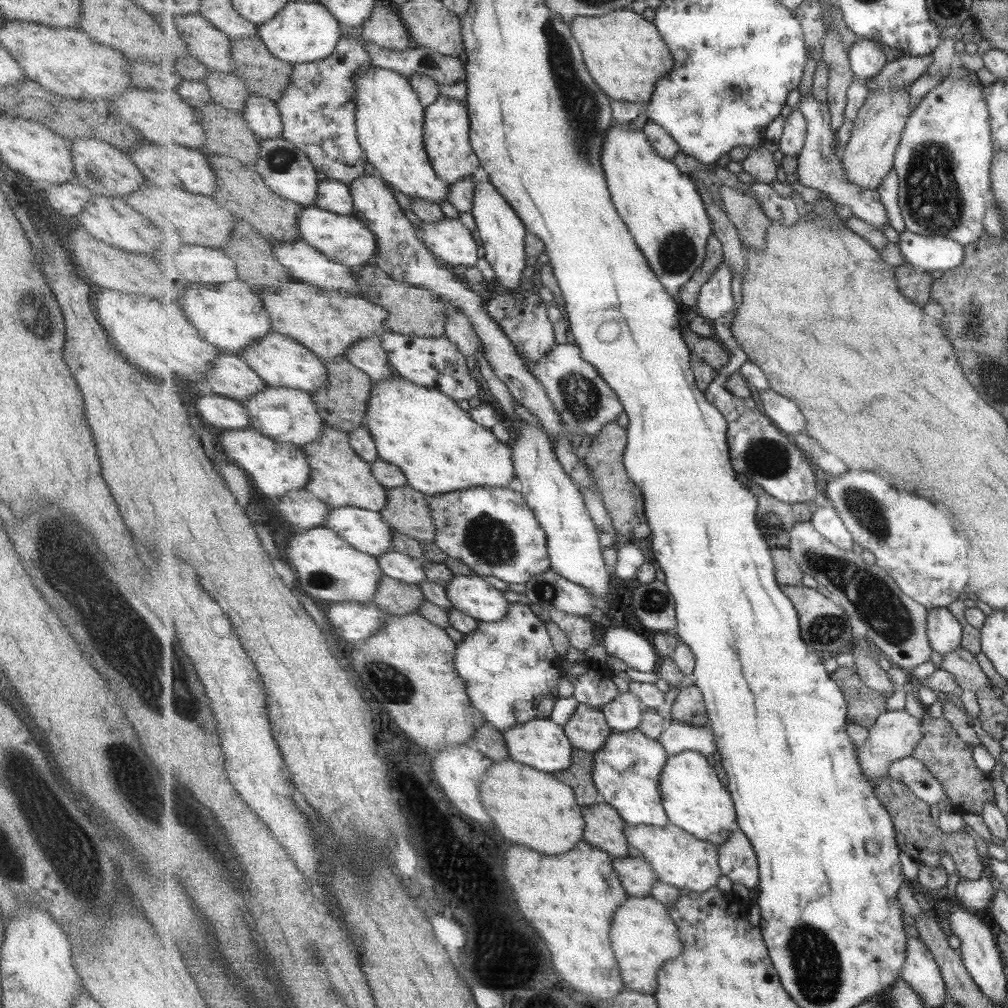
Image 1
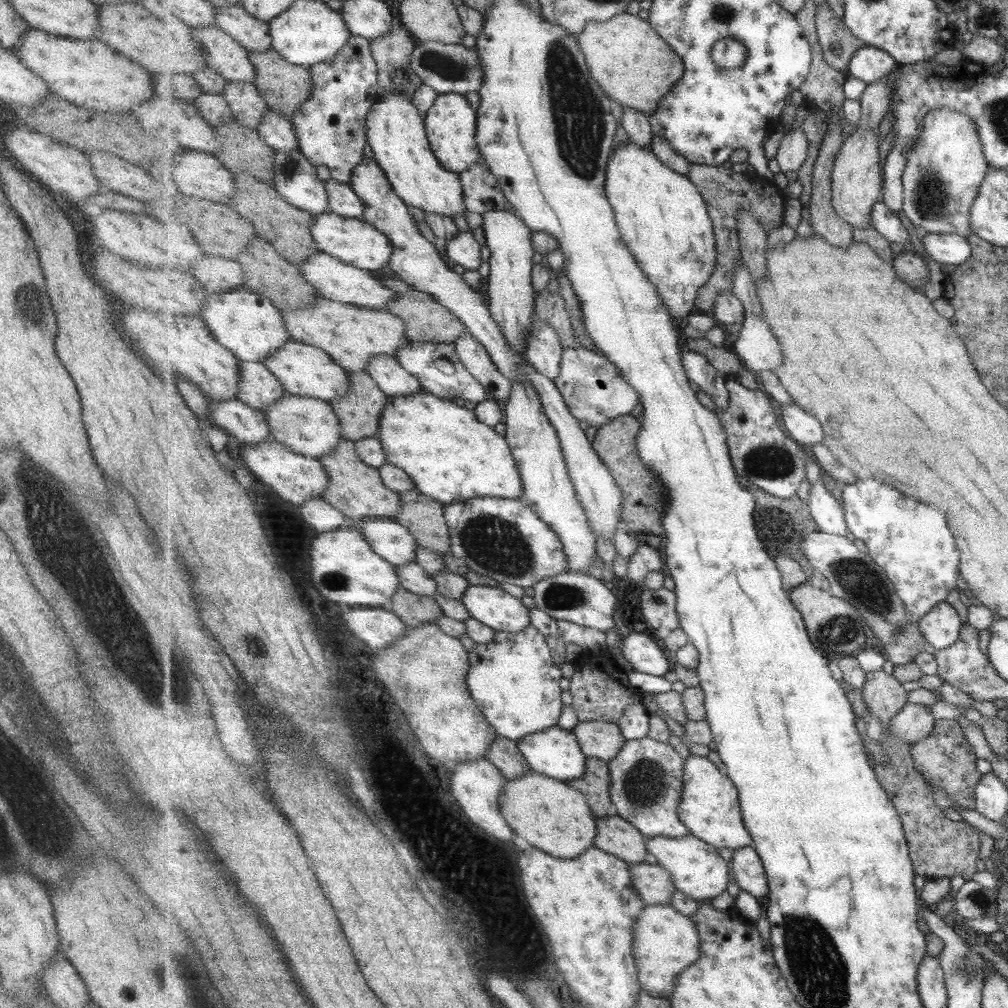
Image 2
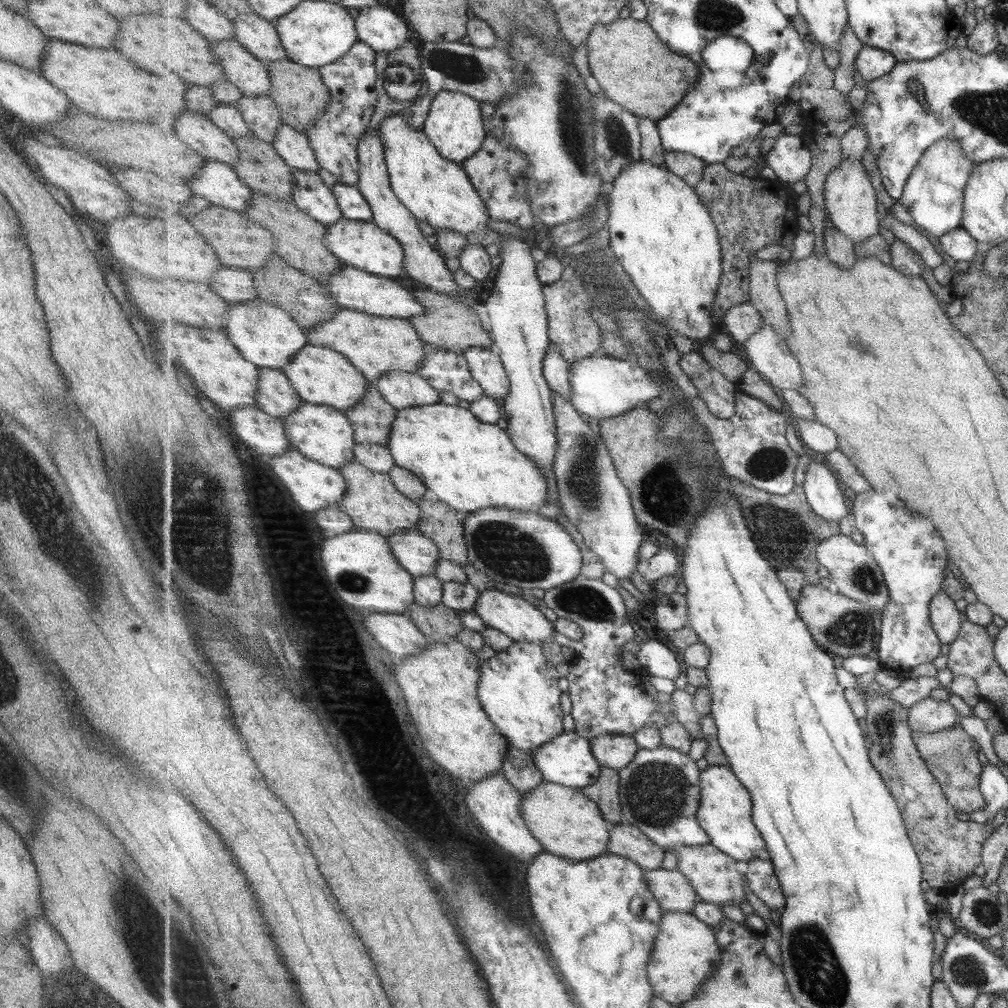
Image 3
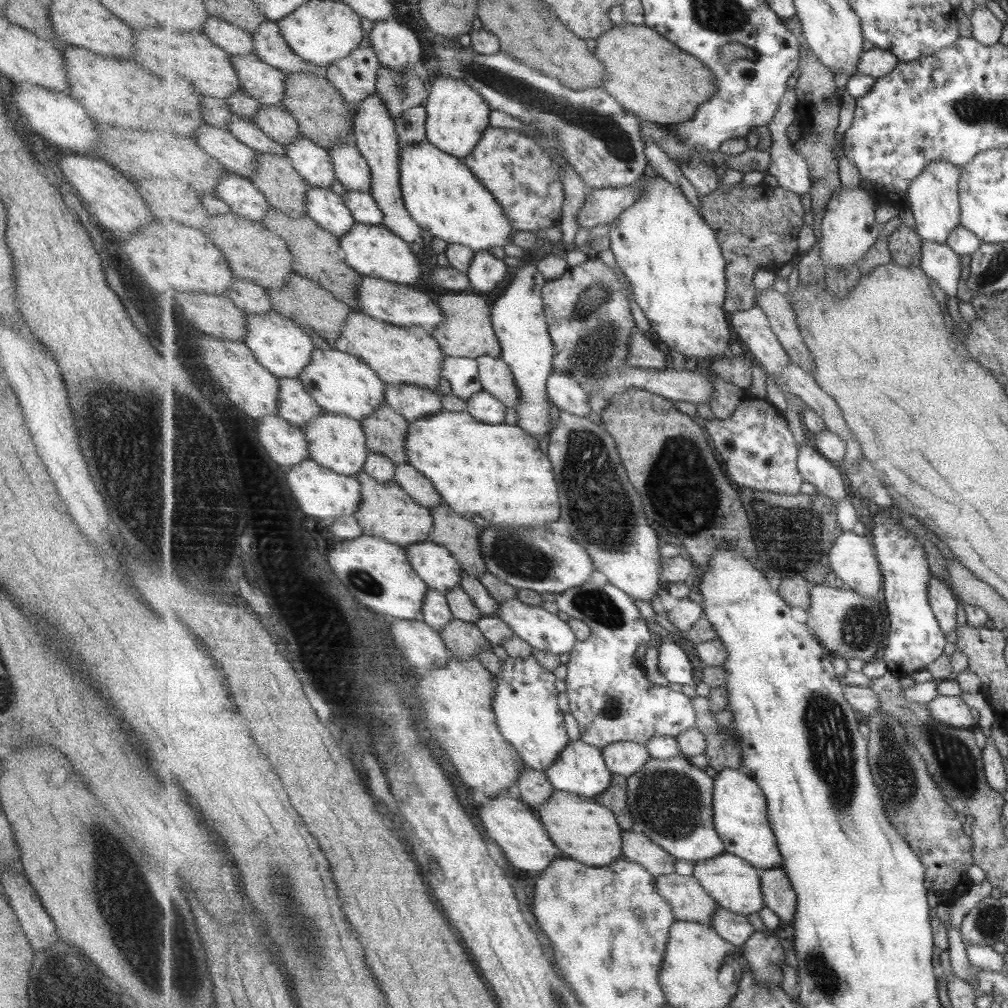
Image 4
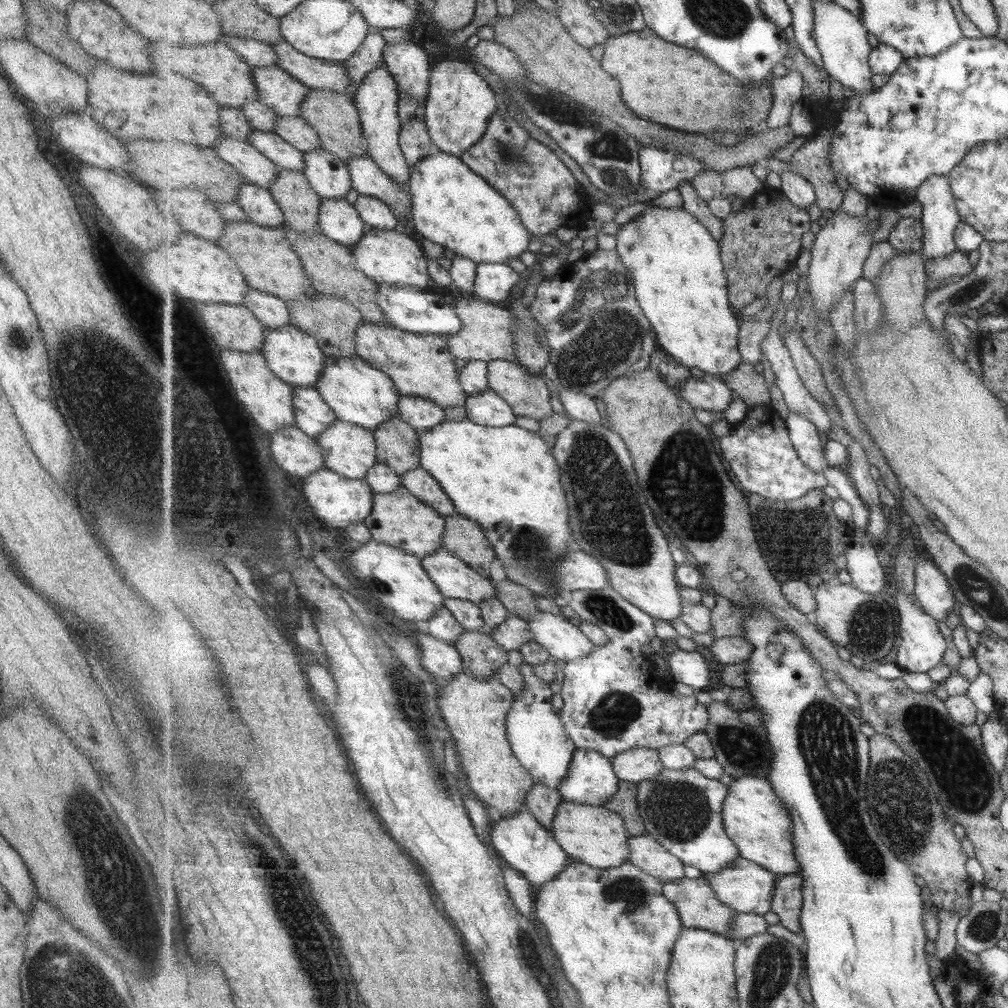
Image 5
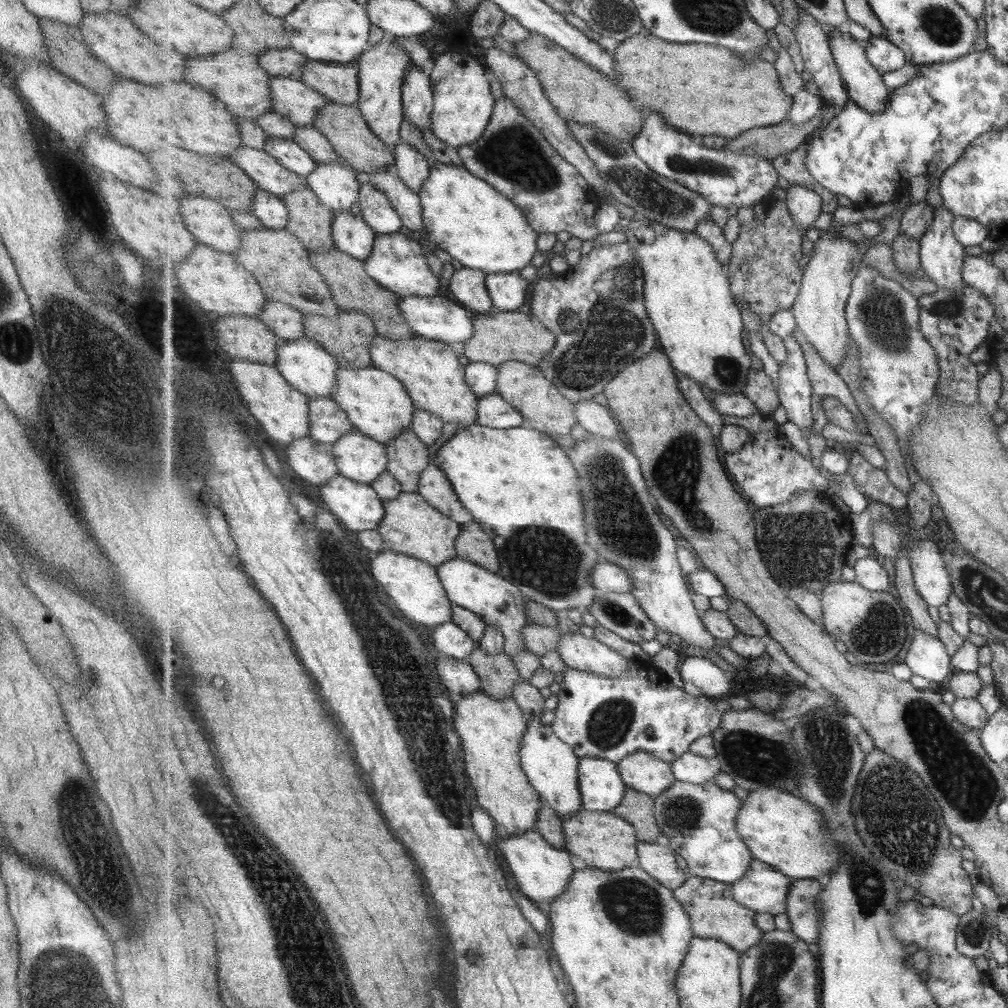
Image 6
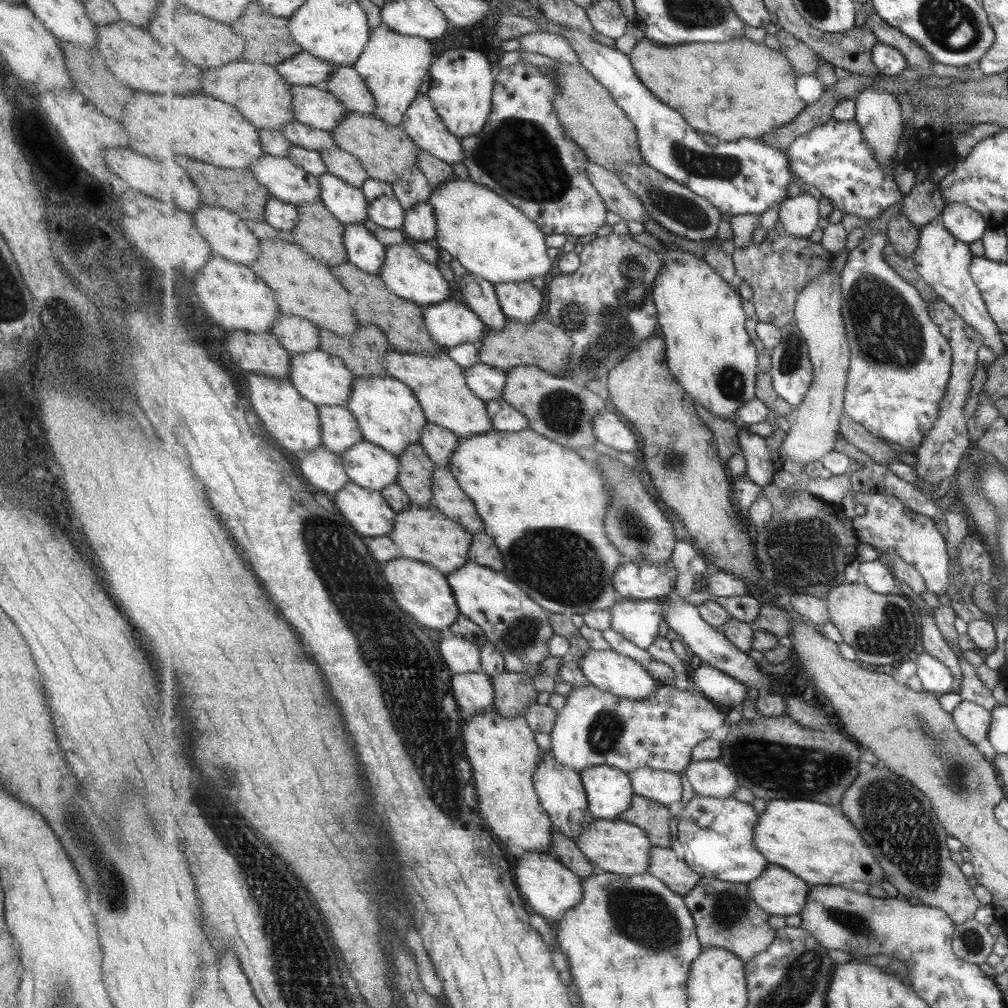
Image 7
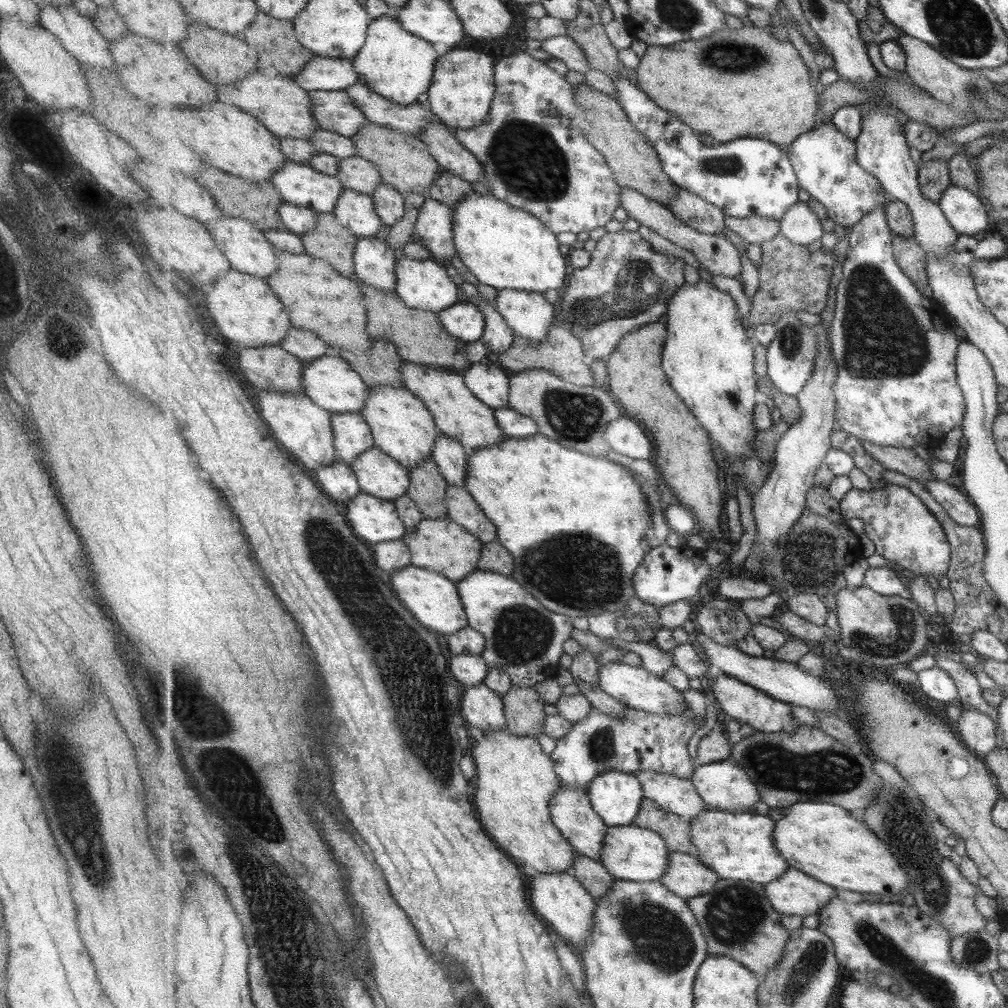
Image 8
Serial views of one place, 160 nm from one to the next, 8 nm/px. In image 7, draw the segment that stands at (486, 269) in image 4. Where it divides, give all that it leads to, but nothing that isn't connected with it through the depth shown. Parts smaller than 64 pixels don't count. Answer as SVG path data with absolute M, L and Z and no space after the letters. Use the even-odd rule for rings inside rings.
M531 281L499 283L495 289L503 312L511 320L530 323L543 310L543 292Z

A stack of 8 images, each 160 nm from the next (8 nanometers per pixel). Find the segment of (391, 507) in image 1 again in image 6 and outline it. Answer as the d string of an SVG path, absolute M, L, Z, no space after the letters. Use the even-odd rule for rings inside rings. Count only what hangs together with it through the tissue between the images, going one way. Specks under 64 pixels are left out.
M474 520L462 524L461 534L456 540L456 551L463 560L471 561L495 573L501 570L500 558L493 538Z

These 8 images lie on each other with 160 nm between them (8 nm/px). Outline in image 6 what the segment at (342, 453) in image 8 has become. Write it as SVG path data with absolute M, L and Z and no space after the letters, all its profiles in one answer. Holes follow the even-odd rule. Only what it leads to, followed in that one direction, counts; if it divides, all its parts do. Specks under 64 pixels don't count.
M310 397L310 434L315 441L334 445L351 431L355 431L353 423L337 402L329 397Z

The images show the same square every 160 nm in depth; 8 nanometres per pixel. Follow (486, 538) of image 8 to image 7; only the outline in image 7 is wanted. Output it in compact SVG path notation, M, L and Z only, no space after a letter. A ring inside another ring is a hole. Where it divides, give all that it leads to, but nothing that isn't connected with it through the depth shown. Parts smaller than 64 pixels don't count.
M435 465L432 489L433 503L443 514L462 524L473 535L485 532L485 523L475 503L467 496L447 466Z

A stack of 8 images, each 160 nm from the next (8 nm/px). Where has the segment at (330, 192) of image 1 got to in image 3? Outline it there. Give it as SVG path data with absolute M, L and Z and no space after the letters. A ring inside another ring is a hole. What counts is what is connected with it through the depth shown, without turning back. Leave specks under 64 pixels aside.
M337 182L333 190L344 218L367 222L374 221L371 205L357 186L347 186Z

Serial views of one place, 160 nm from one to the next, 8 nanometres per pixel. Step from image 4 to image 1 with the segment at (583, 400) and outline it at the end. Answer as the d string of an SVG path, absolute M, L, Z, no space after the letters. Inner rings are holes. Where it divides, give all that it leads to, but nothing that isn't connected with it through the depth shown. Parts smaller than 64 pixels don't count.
M533 293L529 298L525 298L524 302L519 300L519 304L515 304L514 308L514 299L511 294L496 295L489 299L485 308L487 314L499 323L523 358L531 361L541 360L556 343L554 324L548 315L549 304L543 302L538 293Z

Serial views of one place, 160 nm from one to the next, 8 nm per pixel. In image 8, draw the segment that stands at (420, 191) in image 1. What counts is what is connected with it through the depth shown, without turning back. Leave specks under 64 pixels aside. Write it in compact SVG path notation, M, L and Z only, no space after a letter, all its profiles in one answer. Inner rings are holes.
M490 192L463 197L454 207L454 241L462 262L483 284L495 290L558 291L567 276L567 255L559 252L559 240L539 218L499 200Z

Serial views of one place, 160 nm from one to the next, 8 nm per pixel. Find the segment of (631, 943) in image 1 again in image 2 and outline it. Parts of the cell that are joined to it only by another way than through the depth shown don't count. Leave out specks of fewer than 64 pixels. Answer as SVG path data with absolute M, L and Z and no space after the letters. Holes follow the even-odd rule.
M672 904L643 907L634 932L634 957L639 971L639 982L644 992L664 999L672 995L676 976L700 957L700 936L690 917L683 916Z

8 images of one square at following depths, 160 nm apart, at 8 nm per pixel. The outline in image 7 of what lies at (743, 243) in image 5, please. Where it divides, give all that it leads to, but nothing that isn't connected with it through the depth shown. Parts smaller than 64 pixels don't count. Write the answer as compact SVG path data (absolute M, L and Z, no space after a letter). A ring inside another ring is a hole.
M781 220L775 230L766 234L760 243L750 241L743 247L737 247L732 257L739 278L737 283L747 282L750 285L757 311L756 321L768 322L779 328L795 320L795 307L801 292L811 286L810 282L825 269L831 267L830 262L835 254L808 238L799 238L787 232Z

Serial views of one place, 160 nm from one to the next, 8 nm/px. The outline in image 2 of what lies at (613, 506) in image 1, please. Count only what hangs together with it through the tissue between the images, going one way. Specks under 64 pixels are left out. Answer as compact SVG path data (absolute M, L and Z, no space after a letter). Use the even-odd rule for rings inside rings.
M632 415L618 416L597 430L593 445L595 452L603 459L607 468L610 468L623 493L621 522L635 535L652 534L664 537L666 528L663 528L662 518L668 505L668 492L660 478L639 458L637 439L641 427L642 422Z

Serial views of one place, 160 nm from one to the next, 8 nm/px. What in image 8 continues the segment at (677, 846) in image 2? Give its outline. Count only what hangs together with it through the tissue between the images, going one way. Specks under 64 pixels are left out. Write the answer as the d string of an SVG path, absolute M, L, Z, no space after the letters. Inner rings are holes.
M789 868L778 879L765 885L767 896L781 915L803 918L820 910L836 897L835 888L819 882L798 868Z

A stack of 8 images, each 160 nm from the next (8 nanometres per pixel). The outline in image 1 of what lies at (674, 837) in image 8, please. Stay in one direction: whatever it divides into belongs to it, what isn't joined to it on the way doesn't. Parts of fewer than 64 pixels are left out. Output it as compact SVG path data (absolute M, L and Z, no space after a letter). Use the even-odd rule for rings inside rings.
M574 748L571 766L566 769L552 775L574 788L581 806L605 803L594 781L594 753Z

